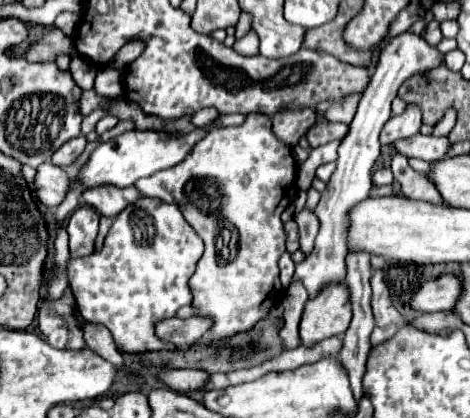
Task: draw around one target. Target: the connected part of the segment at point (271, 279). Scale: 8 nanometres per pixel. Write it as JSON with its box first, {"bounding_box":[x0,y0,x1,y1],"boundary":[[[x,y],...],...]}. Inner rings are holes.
{"bounding_box":[136,113,296,345],"boundary":[[[250,113],[242,125],[210,131],[194,143],[182,163],[136,183],[146,197],[158,197],[158,183],[162,183],[206,245],[190,287],[198,315],[210,315],[214,325],[198,343],[210,345],[216,339],[248,331],[268,315],[278,283],[278,259],[286,251],[280,213],[294,197],[294,177],[296,163],[290,147],[272,133],[272,119],[262,113]],[[218,219],[234,225],[238,233],[234,247],[224,243]],[[264,299],[268,307],[260,307]]]}

